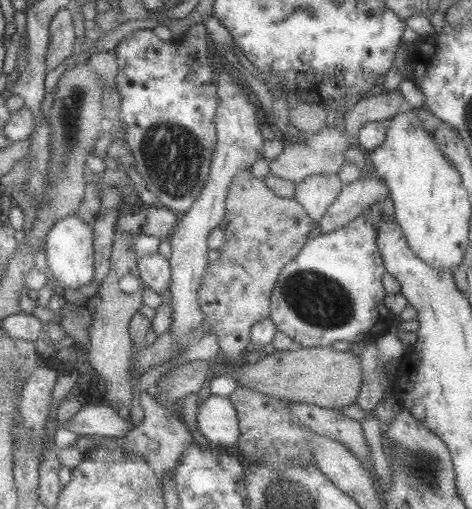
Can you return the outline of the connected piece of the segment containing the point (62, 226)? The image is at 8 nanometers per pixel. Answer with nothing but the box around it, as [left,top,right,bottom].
[46,214,97,289]

